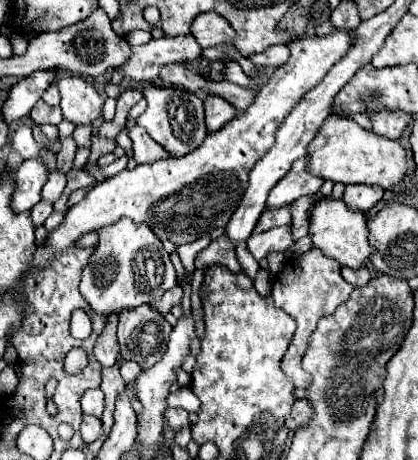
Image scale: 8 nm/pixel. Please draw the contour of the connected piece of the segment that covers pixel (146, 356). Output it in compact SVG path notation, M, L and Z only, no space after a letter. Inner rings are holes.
M141 305L119 315L117 337L121 339L121 357L125 361L137 361L143 369L163 357L167 335L173 329L167 319L153 309L151 305ZM127 313L131 313L131 317Z

